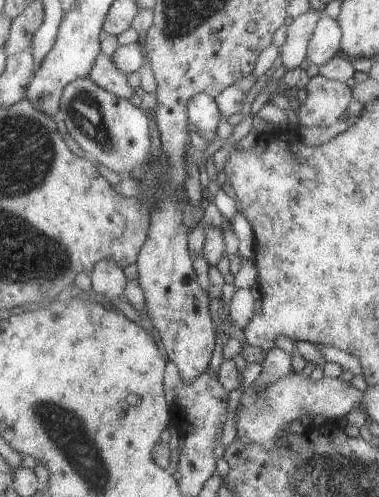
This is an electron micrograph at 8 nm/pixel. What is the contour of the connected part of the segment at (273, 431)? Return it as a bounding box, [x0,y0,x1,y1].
[237,372,363,449]

